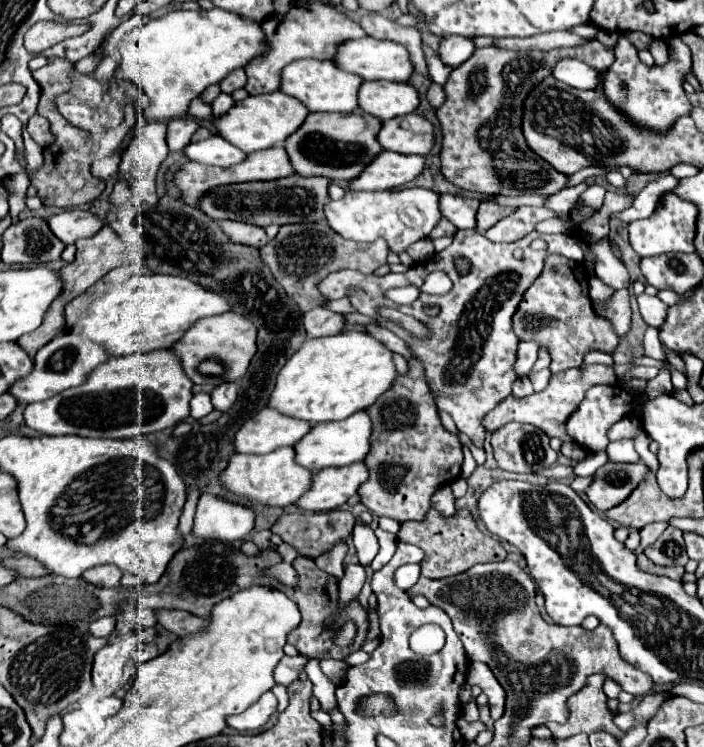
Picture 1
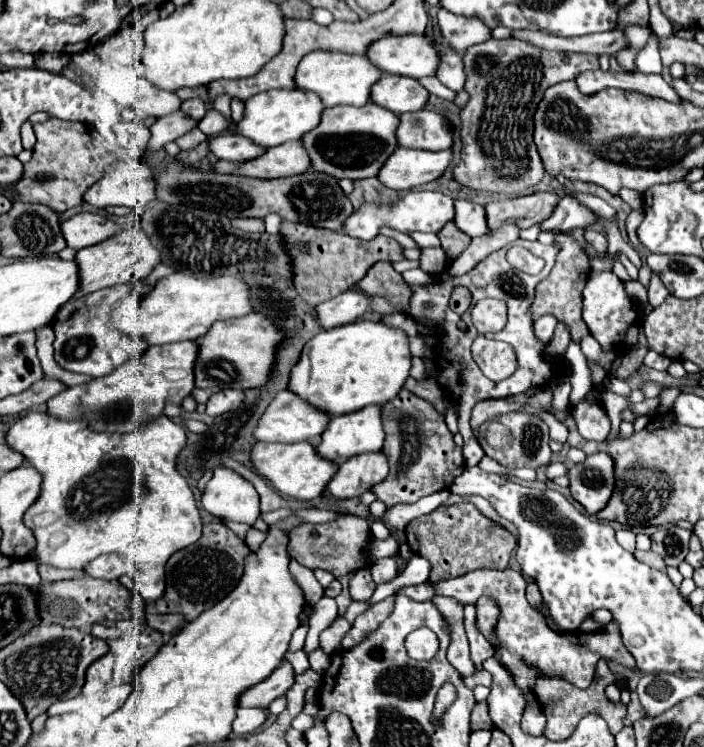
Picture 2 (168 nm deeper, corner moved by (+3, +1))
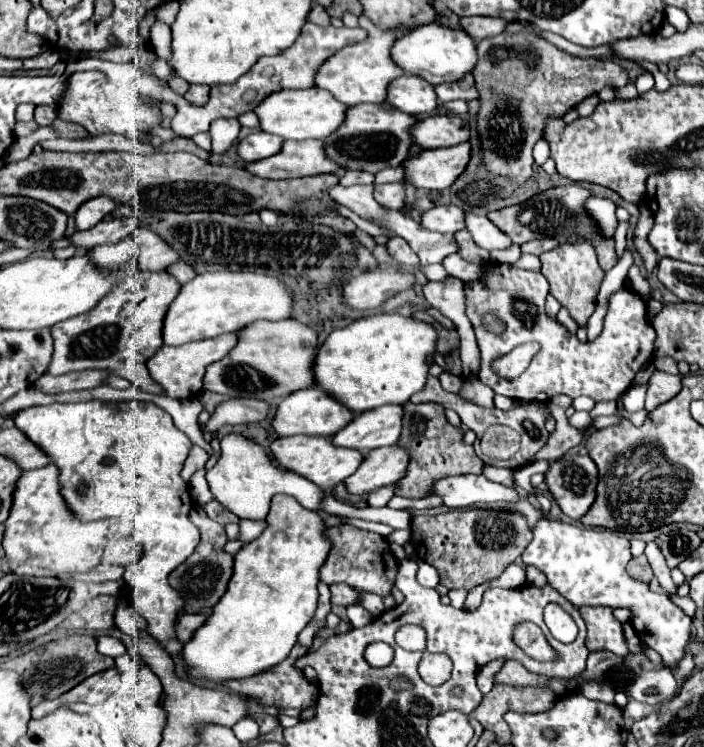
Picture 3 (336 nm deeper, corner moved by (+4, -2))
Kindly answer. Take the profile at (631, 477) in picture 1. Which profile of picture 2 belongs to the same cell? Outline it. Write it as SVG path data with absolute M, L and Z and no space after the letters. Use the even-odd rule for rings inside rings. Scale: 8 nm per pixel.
M609 453L589 455L583 463L569 469L571 495L587 513L599 513L615 489L615 461Z

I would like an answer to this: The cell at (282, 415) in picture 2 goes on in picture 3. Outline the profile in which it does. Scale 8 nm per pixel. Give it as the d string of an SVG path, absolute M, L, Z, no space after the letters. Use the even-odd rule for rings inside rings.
M320 388L310 390L298 390L290 396L286 396L274 416L274 430L280 436L294 436L294 434L310 434L310 436L334 436L338 430L342 430L350 420L354 418L354 412L348 410L344 404L334 400L330 394L326 394Z

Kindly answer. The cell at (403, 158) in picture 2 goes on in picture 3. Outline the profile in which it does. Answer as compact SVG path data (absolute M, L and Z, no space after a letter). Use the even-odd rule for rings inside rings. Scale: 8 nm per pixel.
M464 142L450 148L424 150L402 162L404 174L414 188L444 190L466 170L470 162L470 148L470 142Z

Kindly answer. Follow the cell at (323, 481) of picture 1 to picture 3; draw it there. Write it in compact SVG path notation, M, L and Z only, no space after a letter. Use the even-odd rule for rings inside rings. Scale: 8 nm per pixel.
M398 444L372 450L366 454L356 474L352 474L346 480L346 486L352 494L364 496L382 486L396 484L406 476L408 462L410 462L408 450Z

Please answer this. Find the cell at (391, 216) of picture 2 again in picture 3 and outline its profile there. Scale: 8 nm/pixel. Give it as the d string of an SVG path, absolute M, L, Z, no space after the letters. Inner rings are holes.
M434 206L432 210L424 212L422 226L426 230L442 232L442 234L456 234L458 230L466 228L464 210L458 206Z

